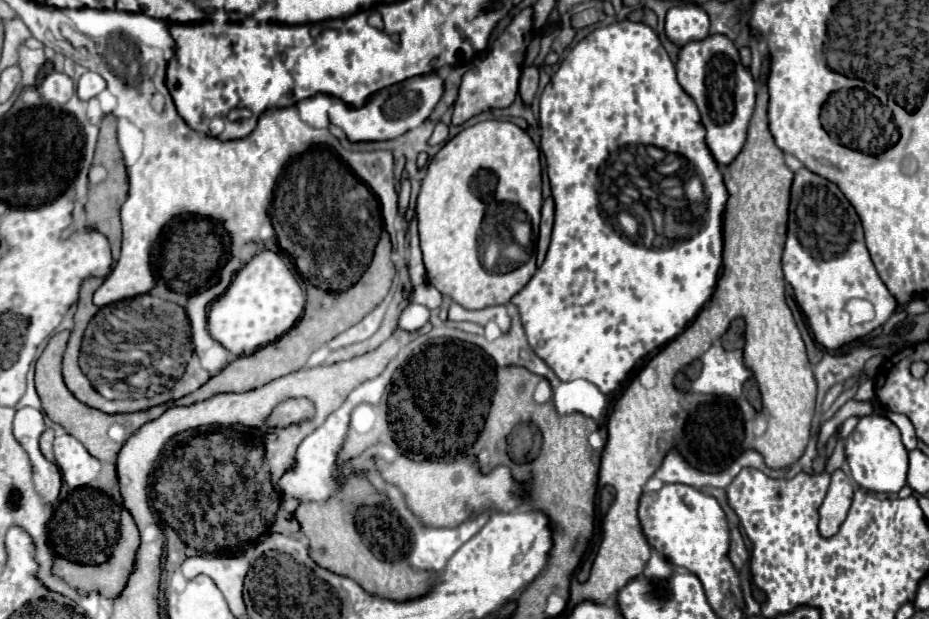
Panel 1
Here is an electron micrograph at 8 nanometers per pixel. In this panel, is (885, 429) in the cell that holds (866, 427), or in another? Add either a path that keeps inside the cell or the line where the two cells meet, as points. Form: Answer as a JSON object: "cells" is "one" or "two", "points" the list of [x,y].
{"cells":"one","points":[[876,429]]}

